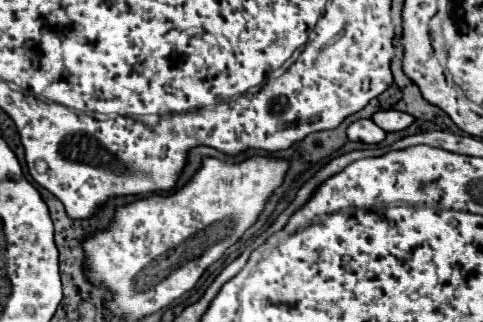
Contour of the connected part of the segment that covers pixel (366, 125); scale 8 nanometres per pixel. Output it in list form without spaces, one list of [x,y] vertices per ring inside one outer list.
[[[360,119],[348,127],[348,139],[362,141],[368,145],[378,145],[386,139],[386,133],[372,119]]]

